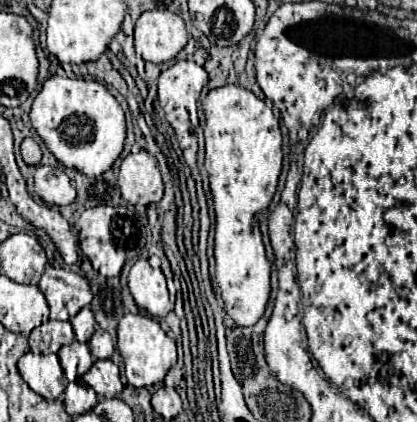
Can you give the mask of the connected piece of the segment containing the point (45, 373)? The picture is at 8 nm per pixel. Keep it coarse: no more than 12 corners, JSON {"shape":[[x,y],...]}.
{"shape":[[55,353],[19,359],[25,383],[57,399],[67,379]]}

